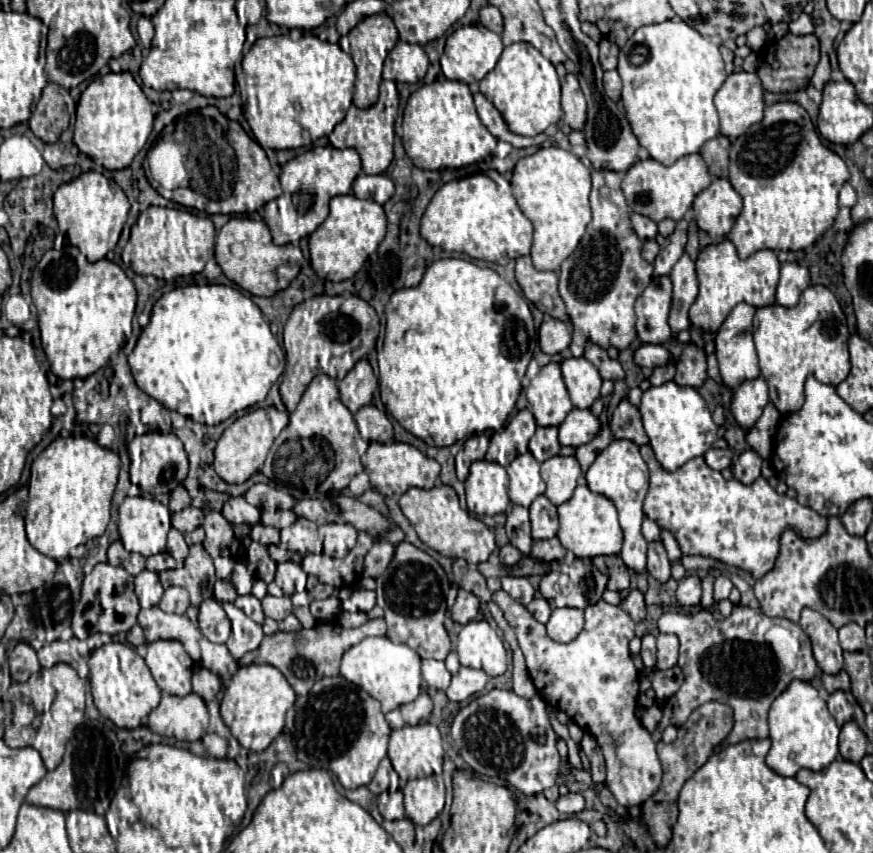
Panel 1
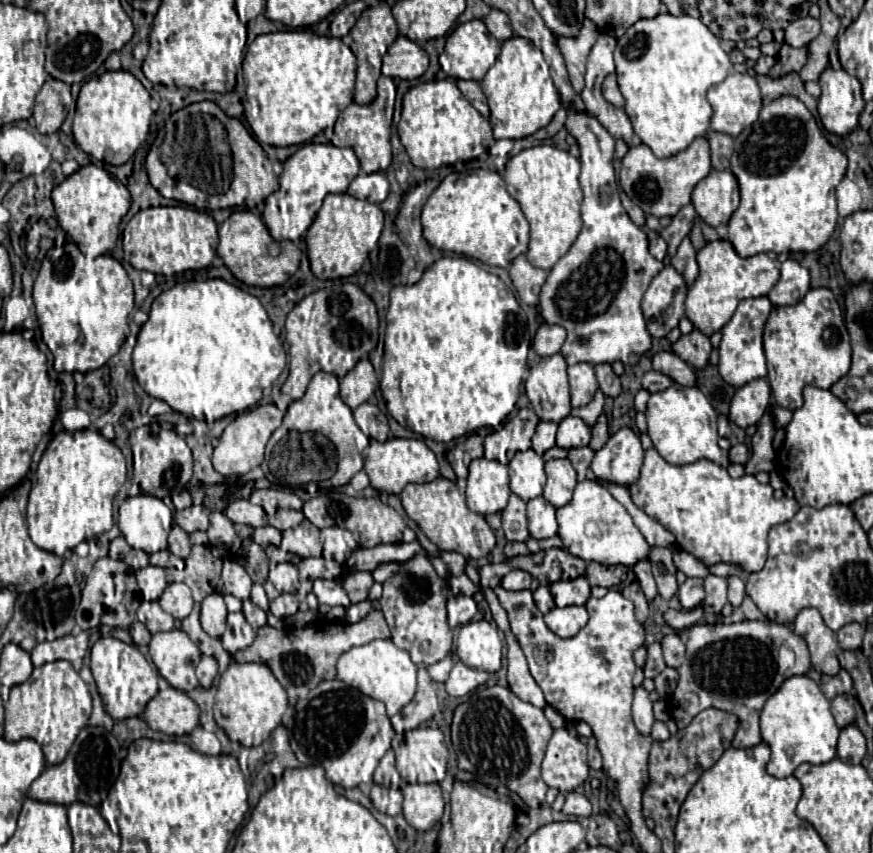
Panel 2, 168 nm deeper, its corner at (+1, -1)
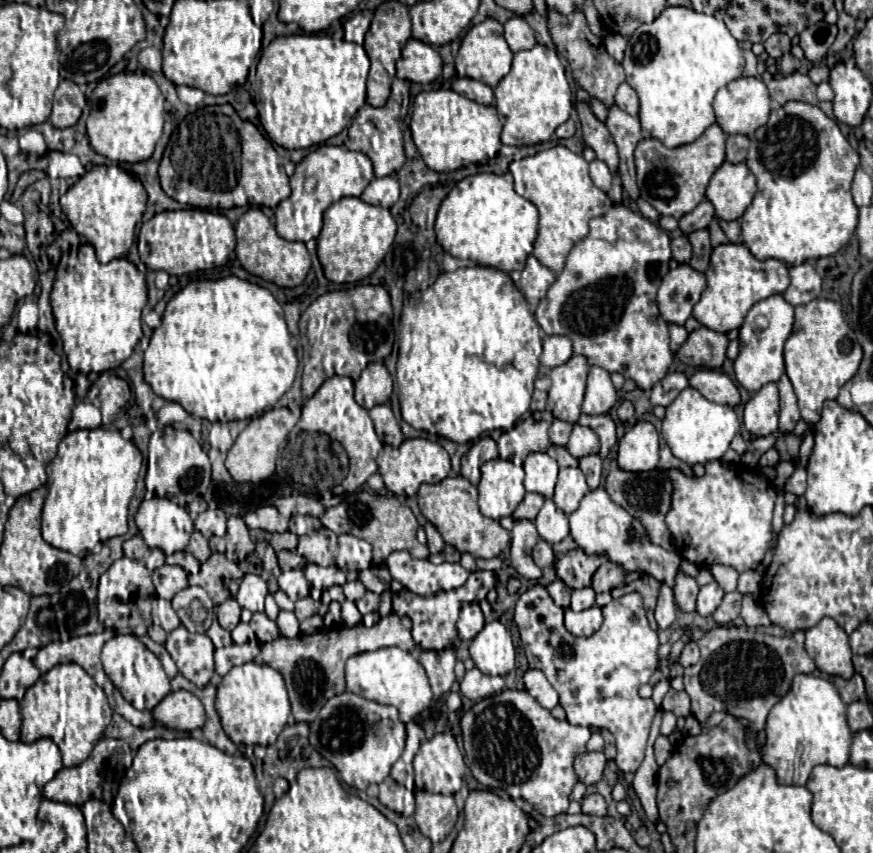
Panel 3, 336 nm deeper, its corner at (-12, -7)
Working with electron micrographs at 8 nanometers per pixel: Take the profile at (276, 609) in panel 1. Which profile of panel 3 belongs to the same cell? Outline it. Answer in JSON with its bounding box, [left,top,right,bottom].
[294,597,318,621]

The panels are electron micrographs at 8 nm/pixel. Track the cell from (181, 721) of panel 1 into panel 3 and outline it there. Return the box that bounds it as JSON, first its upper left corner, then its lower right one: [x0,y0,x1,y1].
[152,689,206,731]

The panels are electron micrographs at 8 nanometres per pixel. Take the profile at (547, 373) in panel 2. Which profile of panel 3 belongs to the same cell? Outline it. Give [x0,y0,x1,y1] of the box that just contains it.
[548,355,588,423]

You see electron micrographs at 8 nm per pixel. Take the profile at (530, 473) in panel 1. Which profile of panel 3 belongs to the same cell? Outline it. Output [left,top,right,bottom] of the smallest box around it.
[524,453,558,499]

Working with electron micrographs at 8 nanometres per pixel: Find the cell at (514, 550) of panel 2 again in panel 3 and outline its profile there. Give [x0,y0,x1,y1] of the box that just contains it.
[532,539,556,569]

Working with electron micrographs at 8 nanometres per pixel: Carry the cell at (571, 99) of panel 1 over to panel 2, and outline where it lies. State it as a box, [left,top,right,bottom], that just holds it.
[541,109,663,365]

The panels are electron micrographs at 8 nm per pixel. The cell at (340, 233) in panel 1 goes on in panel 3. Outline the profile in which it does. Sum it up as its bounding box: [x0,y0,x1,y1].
[318,197,397,283]

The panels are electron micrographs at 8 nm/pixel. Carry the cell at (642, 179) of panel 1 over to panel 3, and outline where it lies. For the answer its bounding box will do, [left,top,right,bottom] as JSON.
[634,123,726,219]

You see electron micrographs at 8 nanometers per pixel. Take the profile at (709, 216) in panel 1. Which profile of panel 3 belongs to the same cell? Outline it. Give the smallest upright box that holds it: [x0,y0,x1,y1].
[706,161,756,221]

